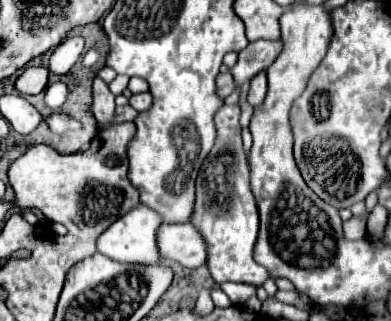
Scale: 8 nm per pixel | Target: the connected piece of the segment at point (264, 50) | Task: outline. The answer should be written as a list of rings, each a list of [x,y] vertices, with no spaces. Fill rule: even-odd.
[[[258,39],[258,41],[248,43],[246,49],[242,49],[242,51],[238,53],[238,63],[236,63],[236,67],[232,69],[232,75],[234,75],[236,83],[238,83],[238,89],[236,89],[232,95],[228,95],[228,97],[224,99],[224,103],[228,103],[228,105],[238,103],[240,85],[242,85],[246,79],[250,79],[250,77],[258,75],[260,71],[264,71],[270,63],[274,63],[274,59],[280,55],[280,51],[282,51],[282,39],[278,39],[278,41]]]

